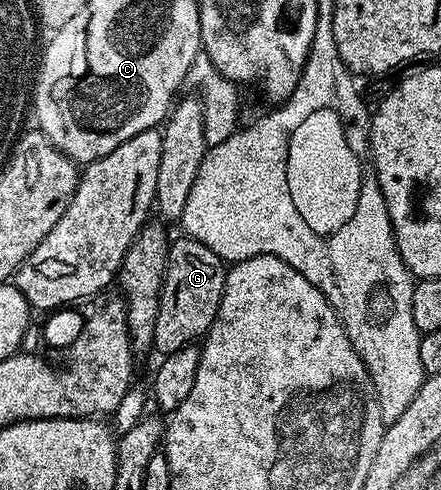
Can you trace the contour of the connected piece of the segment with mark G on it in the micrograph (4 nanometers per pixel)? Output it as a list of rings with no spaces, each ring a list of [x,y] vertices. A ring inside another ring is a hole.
[[[179,235],[179,238],[170,242],[157,311],[153,346],[155,353],[166,355],[181,351],[181,347],[194,345],[206,337],[221,307],[226,270],[226,264],[215,252],[192,237]]]

